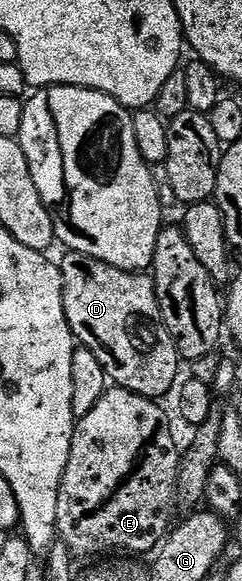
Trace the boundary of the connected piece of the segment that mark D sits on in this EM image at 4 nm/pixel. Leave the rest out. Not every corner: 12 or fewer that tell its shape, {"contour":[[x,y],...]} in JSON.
{"contour":[[59,260],[76,343],[162,398],[179,357],[152,275]]}

